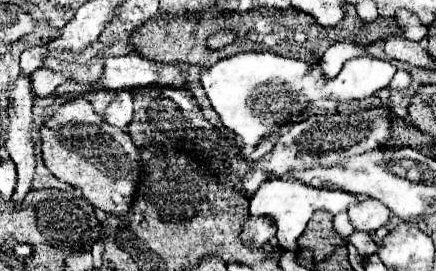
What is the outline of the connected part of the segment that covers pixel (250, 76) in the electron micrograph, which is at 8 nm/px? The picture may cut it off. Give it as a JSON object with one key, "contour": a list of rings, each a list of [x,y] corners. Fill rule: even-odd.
{"contour":[[[243,52],[231,58],[219,60],[201,76],[211,106],[219,114],[225,128],[235,132],[245,146],[261,144],[271,132],[277,132],[291,118],[301,116],[313,102],[351,102],[373,96],[385,88],[395,66],[373,56],[361,56],[347,60],[343,70],[335,78],[325,78],[319,64],[307,64],[303,60],[291,60],[273,52]],[[275,118],[275,122],[271,122]]]}

